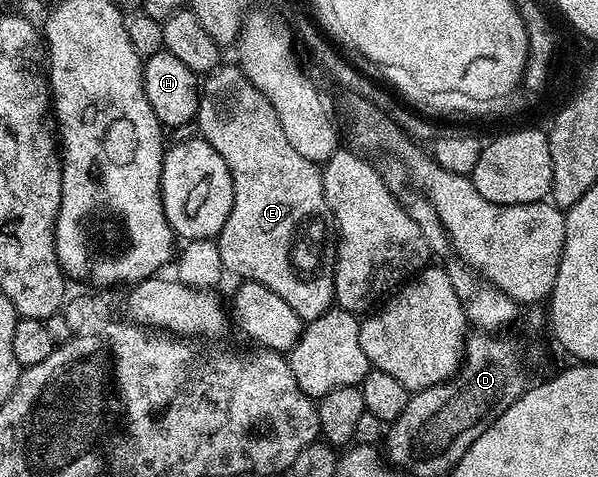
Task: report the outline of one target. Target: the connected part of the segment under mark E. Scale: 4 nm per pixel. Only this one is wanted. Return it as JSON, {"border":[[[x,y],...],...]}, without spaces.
{"border":[[[221,63],[203,78],[195,123],[199,136],[210,143],[218,155],[222,155],[232,176],[234,203],[218,238],[223,268],[229,274],[237,273],[237,278],[270,287],[274,295],[282,295],[282,299],[298,311],[301,321],[307,323],[318,319],[327,309],[333,308],[336,295],[334,267],[337,236],[332,212],[326,203],[321,166],[294,151],[293,144],[282,131],[274,107],[246,77],[239,64]]]}

